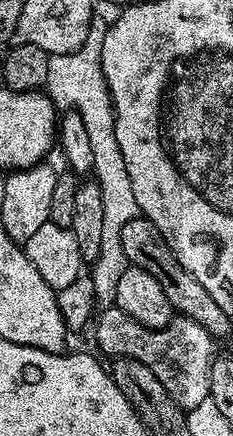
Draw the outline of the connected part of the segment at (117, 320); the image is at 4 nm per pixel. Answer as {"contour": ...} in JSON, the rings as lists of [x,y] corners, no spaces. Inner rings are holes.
{"contour":[[[112,305],[98,312],[93,323],[93,331],[94,327],[95,343],[105,354],[115,359],[136,359],[142,365],[147,365],[172,395],[173,401],[185,412],[192,411],[194,407],[201,405],[201,401],[209,398],[209,373],[217,340],[205,329],[201,329],[197,321],[175,317],[169,326],[154,331],[133,321],[129,313]]]}

